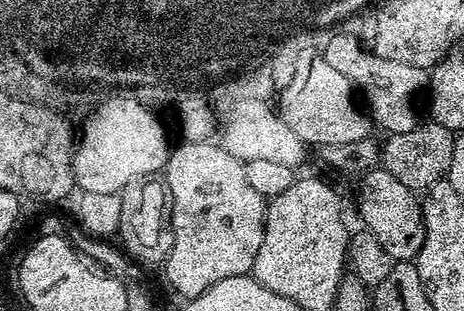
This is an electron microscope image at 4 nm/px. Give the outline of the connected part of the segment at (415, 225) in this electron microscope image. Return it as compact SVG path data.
M383 168L370 170L368 174L360 179L361 182L361 199L358 200L357 206L361 209L361 218L364 229L370 230L375 236L375 240L379 240L379 244L383 244L383 249L387 251L387 256L391 256L394 262L407 262L416 259L417 253L423 248L423 240L425 239L425 217L421 215L422 203L419 201L418 195L407 188L407 184L399 184L399 180L395 180L395 176L391 176L391 172L387 172Z

